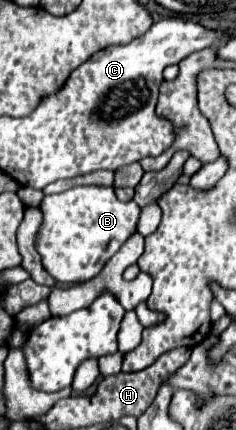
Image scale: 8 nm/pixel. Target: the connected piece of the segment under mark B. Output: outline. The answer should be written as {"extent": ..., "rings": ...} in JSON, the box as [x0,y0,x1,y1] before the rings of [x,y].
{"extent":[37,186,141,283],"rings":[[[77,186],[63,194],[45,196],[41,202],[43,210],[43,226],[37,240],[37,250],[43,256],[45,270],[53,276],[57,282],[78,283],[91,280],[97,276],[105,262],[117,254],[117,250],[137,232],[137,222],[141,208],[135,202],[119,202],[113,188],[103,186]]]}

